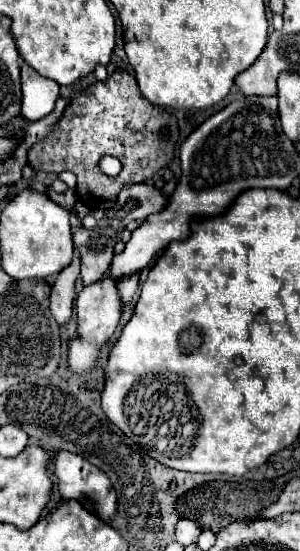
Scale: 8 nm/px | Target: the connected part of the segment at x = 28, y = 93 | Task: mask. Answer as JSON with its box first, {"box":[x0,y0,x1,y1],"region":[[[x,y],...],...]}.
{"box":[21,64,59,122],"region":[[[29,64],[21,66],[21,116],[29,122],[41,120],[55,108],[55,100],[59,96],[59,84],[49,78],[39,76]]]}

